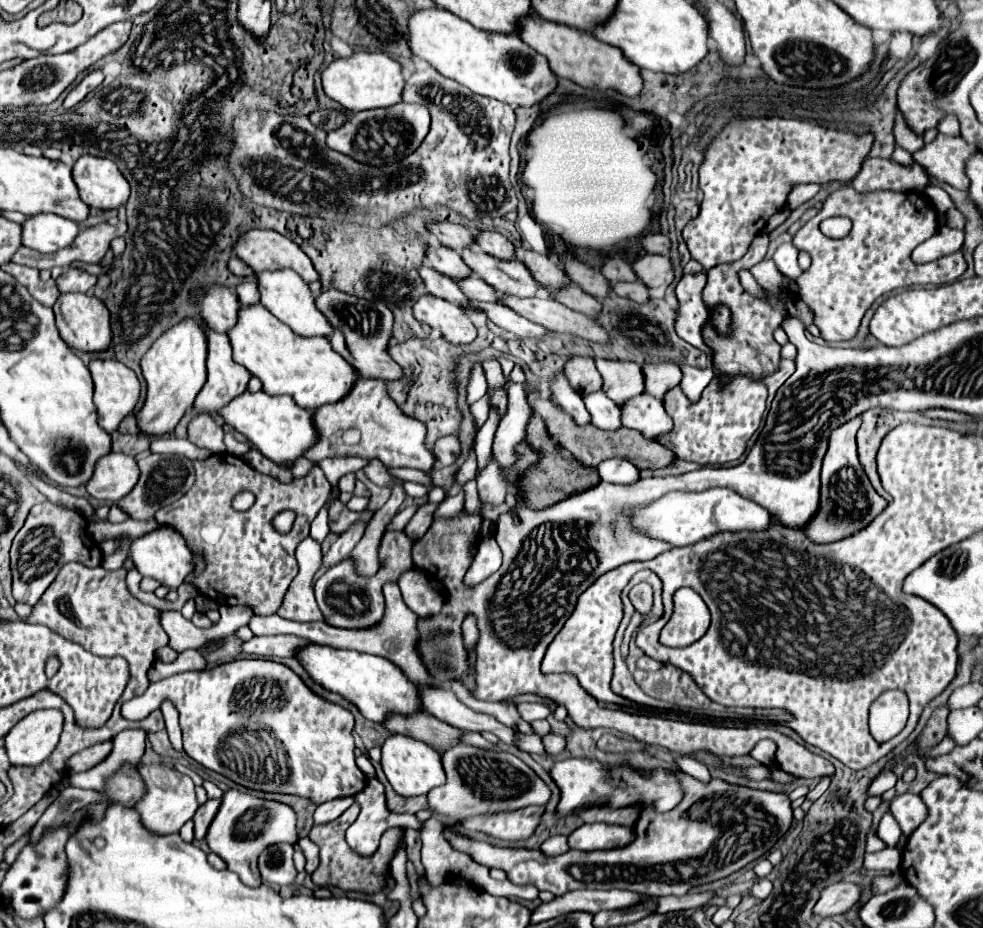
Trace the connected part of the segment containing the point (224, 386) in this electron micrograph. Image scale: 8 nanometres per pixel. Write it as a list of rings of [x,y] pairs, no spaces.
[[[208,330],[208,380],[196,396],[196,412],[218,412],[236,396],[248,390],[252,374],[232,360],[232,346],[226,334]]]

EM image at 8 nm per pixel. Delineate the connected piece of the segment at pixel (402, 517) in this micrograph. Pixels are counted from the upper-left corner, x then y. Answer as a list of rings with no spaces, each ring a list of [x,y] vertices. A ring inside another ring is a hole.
[[[411,506],[399,511],[388,524],[386,530],[403,530],[419,508],[420,506]]]

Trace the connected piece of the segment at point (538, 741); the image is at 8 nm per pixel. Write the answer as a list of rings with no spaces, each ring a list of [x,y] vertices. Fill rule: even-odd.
[[[520,734],[520,738],[518,738],[518,748],[520,748],[520,750],[526,750],[528,754],[536,752],[536,754],[542,754],[542,756],[544,756],[542,738],[536,736],[536,734]]]

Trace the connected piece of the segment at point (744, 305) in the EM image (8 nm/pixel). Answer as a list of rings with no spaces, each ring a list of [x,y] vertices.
[[[760,232],[754,238],[754,242],[744,258],[740,258],[738,262],[730,262],[730,264],[718,264],[716,268],[708,270],[708,284],[702,292],[704,304],[708,308],[726,306],[732,316],[730,330],[726,334],[718,332],[712,322],[706,322],[702,328],[704,342],[712,350],[712,364],[714,364],[716,378],[720,380],[720,384],[728,384],[728,380],[732,380],[736,376],[746,376],[750,380],[762,380],[764,376],[774,374],[780,366],[782,346],[774,340],[772,334],[786,318],[786,314],[788,314],[786,306],[782,302],[760,302],[760,300],[752,298],[742,288],[740,278],[738,278],[740,270],[748,270],[748,268],[756,266],[758,262],[762,262],[766,252],[768,252],[768,232]]]

